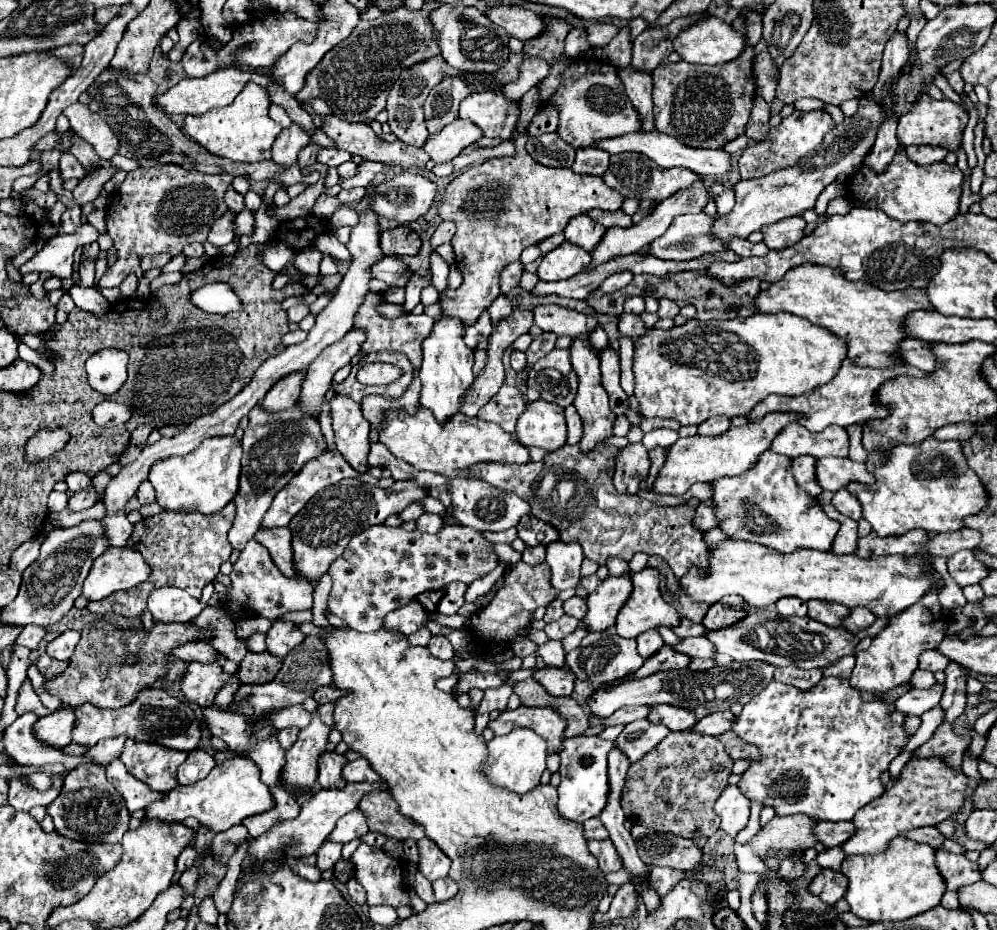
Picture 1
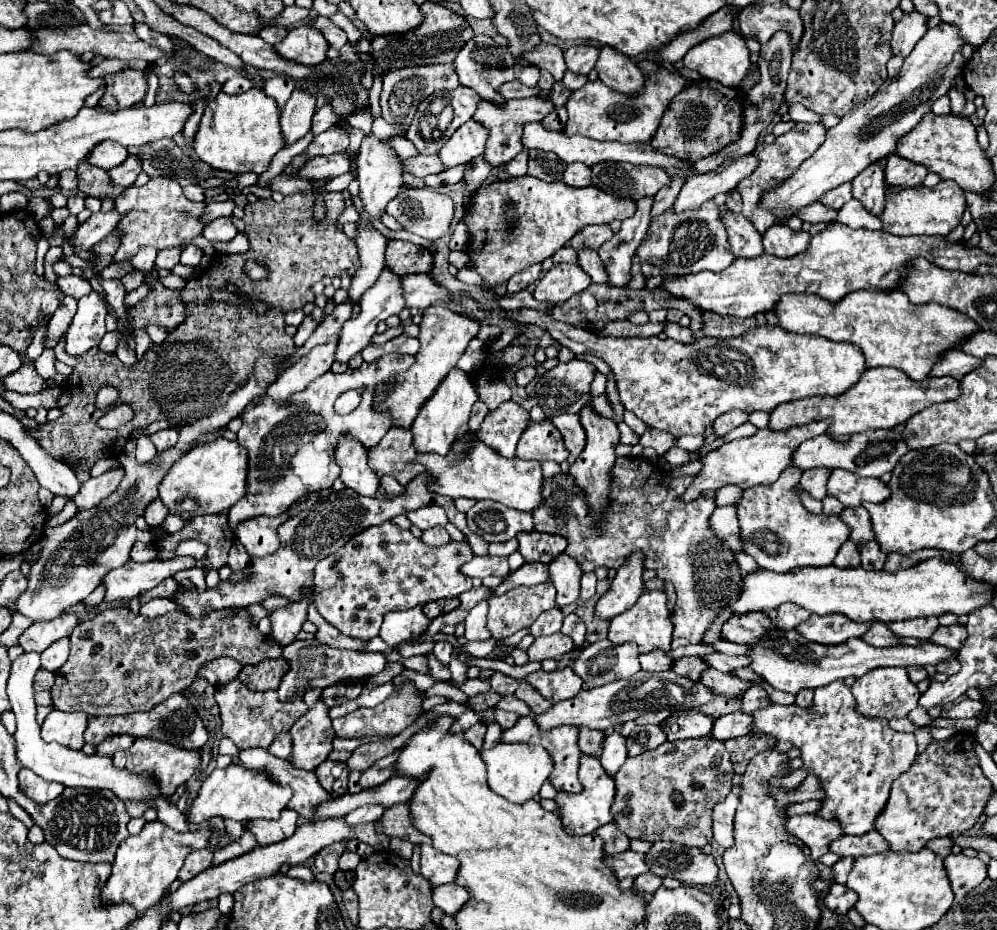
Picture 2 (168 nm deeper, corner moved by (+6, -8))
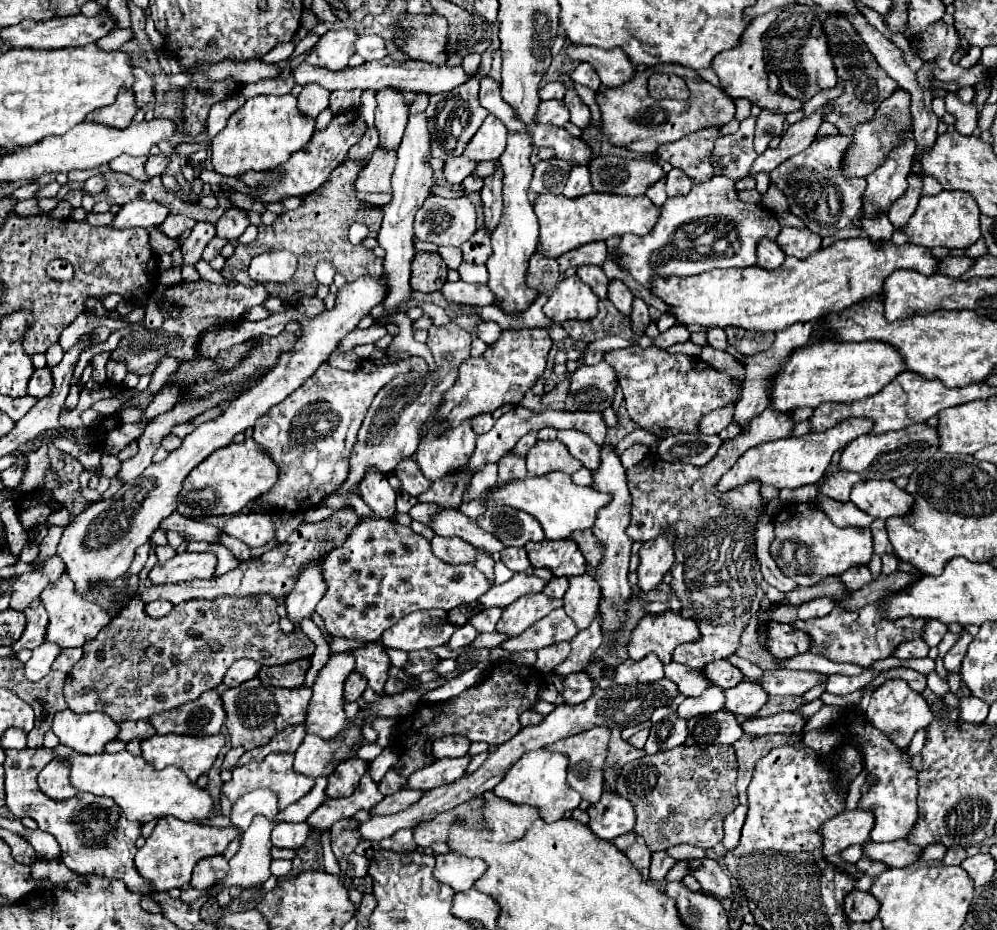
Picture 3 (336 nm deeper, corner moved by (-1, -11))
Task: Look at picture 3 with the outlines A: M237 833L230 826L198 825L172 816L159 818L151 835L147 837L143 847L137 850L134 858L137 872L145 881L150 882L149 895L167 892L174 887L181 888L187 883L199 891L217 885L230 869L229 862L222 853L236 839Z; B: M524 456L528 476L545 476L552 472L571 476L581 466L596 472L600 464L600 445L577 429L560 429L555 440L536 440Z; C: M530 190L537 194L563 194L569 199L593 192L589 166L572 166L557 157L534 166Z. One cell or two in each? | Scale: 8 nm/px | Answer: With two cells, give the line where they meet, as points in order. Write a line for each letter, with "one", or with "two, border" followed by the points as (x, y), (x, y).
A: two, border (222, 854), (201, 858), (192, 868), (190, 882)
B: two, border (556, 437), (568, 451), (582, 465)
C: two, border (572, 166), (566, 180), (562, 193)

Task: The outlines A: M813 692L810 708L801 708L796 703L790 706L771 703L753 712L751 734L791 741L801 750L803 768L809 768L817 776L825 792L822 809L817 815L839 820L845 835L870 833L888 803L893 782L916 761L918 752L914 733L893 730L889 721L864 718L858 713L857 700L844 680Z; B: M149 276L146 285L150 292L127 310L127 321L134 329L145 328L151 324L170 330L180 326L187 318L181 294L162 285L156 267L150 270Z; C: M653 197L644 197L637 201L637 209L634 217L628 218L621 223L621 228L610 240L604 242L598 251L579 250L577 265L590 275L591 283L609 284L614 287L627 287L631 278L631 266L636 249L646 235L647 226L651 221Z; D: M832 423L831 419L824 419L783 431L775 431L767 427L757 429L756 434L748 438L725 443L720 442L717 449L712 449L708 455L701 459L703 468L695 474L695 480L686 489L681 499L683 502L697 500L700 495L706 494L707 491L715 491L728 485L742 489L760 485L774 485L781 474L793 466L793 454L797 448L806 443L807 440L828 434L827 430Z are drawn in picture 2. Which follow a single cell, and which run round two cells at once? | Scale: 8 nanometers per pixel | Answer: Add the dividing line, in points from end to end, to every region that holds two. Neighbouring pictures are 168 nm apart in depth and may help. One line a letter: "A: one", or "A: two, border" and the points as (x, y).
A: one
B: one
C: two, border (598, 251), (597, 253), (608, 277), (608, 283)
D: one

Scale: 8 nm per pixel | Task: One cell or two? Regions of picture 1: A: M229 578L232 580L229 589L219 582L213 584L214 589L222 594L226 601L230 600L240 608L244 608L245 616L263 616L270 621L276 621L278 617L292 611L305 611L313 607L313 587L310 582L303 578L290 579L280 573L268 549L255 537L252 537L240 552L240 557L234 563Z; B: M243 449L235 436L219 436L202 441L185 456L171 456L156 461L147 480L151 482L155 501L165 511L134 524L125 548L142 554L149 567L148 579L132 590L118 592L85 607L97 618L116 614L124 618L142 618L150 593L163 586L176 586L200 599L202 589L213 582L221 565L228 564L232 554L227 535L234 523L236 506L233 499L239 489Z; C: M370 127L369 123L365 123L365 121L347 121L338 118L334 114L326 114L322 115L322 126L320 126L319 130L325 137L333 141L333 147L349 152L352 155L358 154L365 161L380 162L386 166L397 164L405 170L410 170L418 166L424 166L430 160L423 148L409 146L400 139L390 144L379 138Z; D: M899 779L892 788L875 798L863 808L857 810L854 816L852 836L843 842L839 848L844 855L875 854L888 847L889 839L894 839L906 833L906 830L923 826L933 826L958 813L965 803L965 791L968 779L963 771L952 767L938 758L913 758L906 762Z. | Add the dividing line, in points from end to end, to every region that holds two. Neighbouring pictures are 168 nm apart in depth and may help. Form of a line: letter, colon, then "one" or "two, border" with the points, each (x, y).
A: one
B: two, border (232, 501), (229, 501), (218, 511), (208, 514), (165, 511)
C: one
D: one

